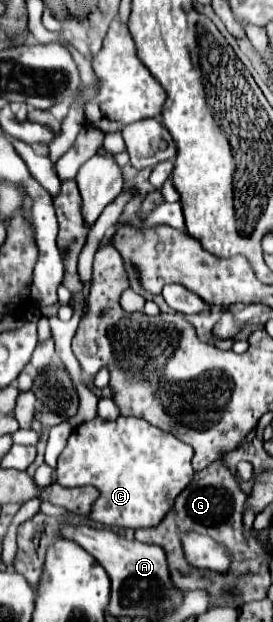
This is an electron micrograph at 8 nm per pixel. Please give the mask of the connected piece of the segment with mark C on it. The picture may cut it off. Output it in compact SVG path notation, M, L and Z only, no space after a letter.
M133 416L113 422L93 418L73 430L57 462L57 482L68 488L95 486L99 498L89 518L105 526L153 528L173 508L175 498L193 478L193 448L173 434Z

